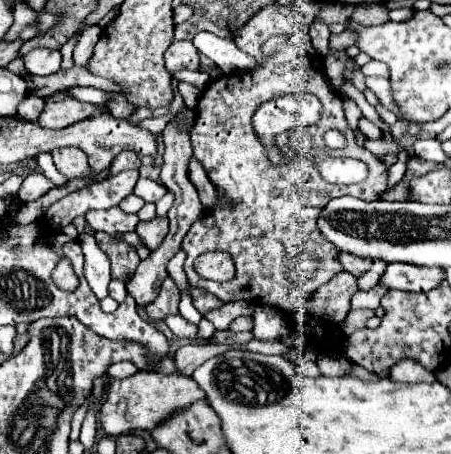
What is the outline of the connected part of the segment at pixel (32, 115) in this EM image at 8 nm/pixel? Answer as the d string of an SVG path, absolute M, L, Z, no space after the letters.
M34 94L25 98L17 108L17 114L28 120L37 121L45 106L45 101Z

